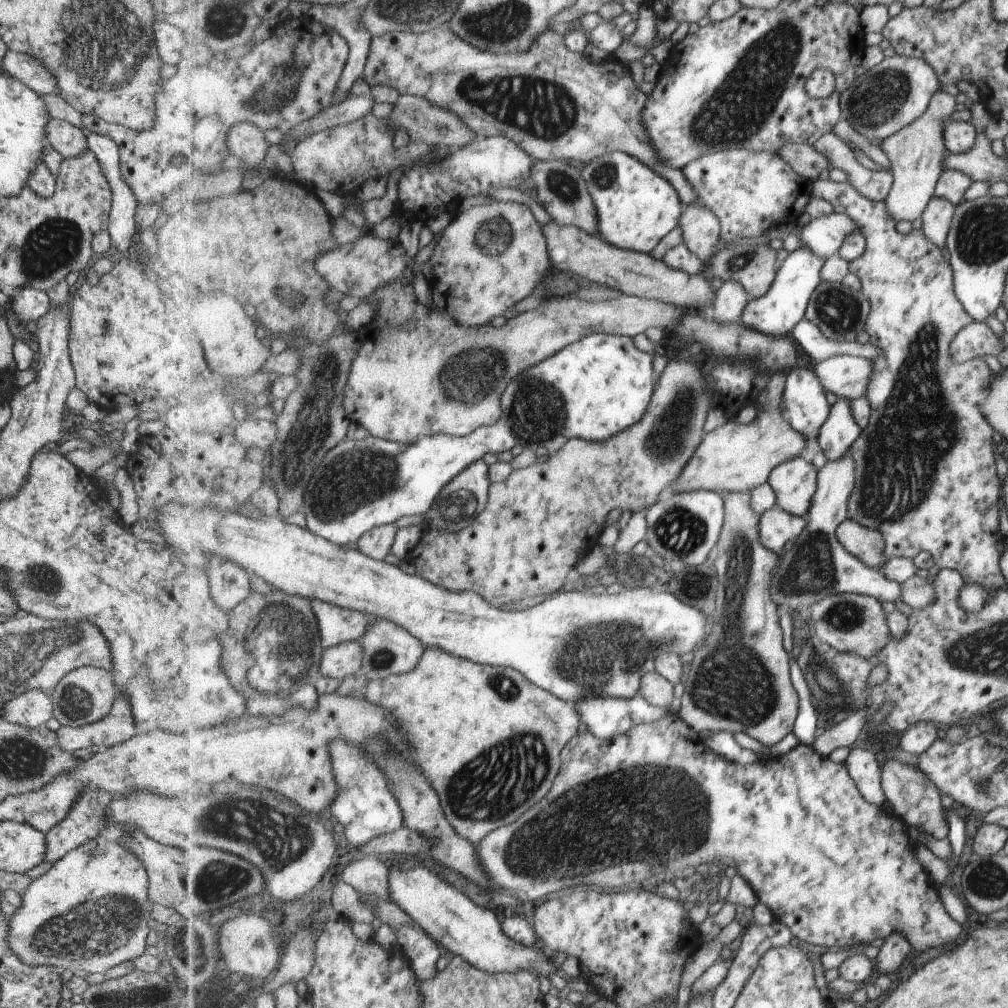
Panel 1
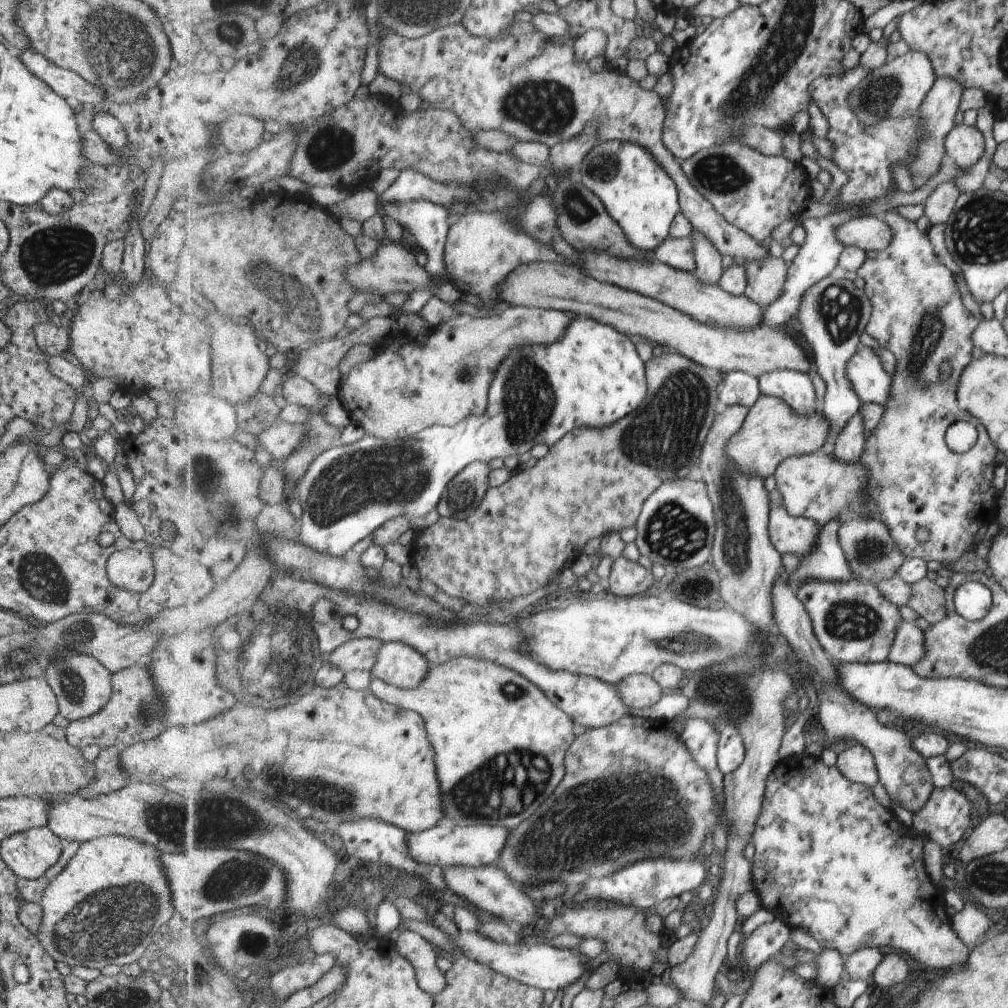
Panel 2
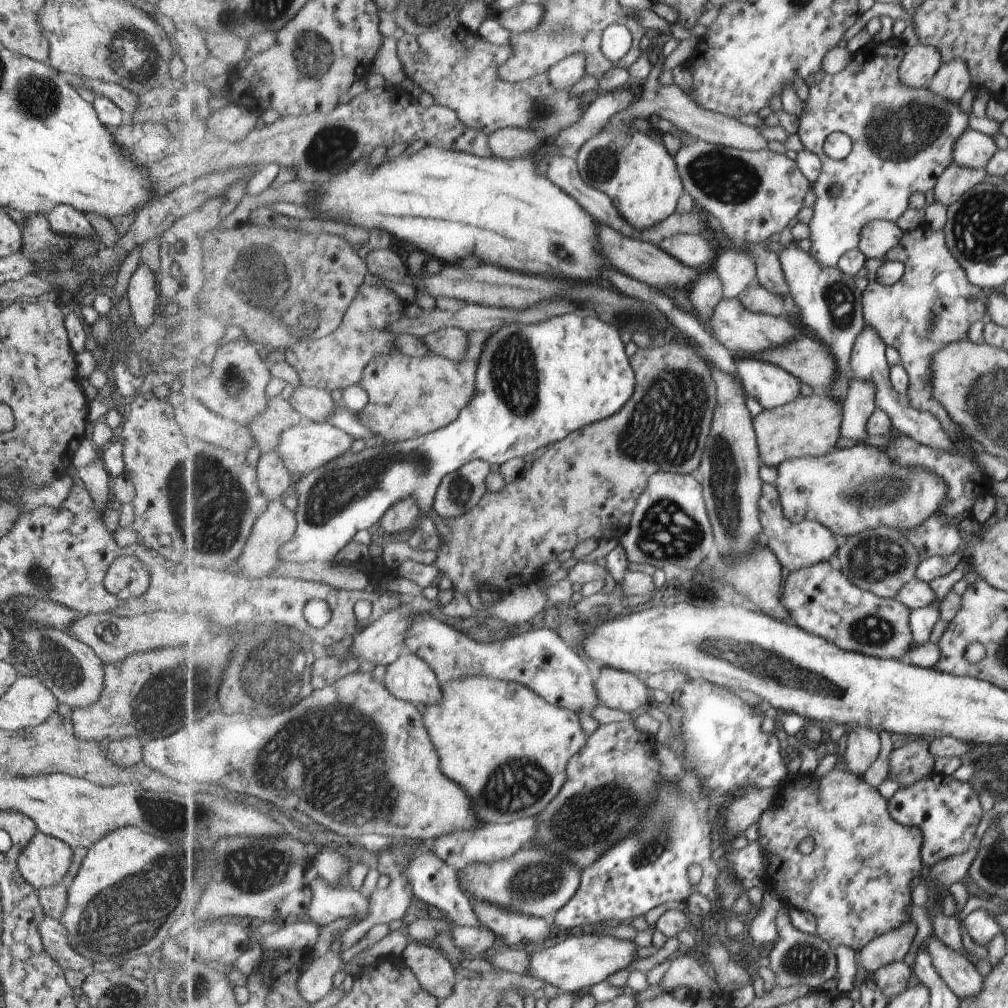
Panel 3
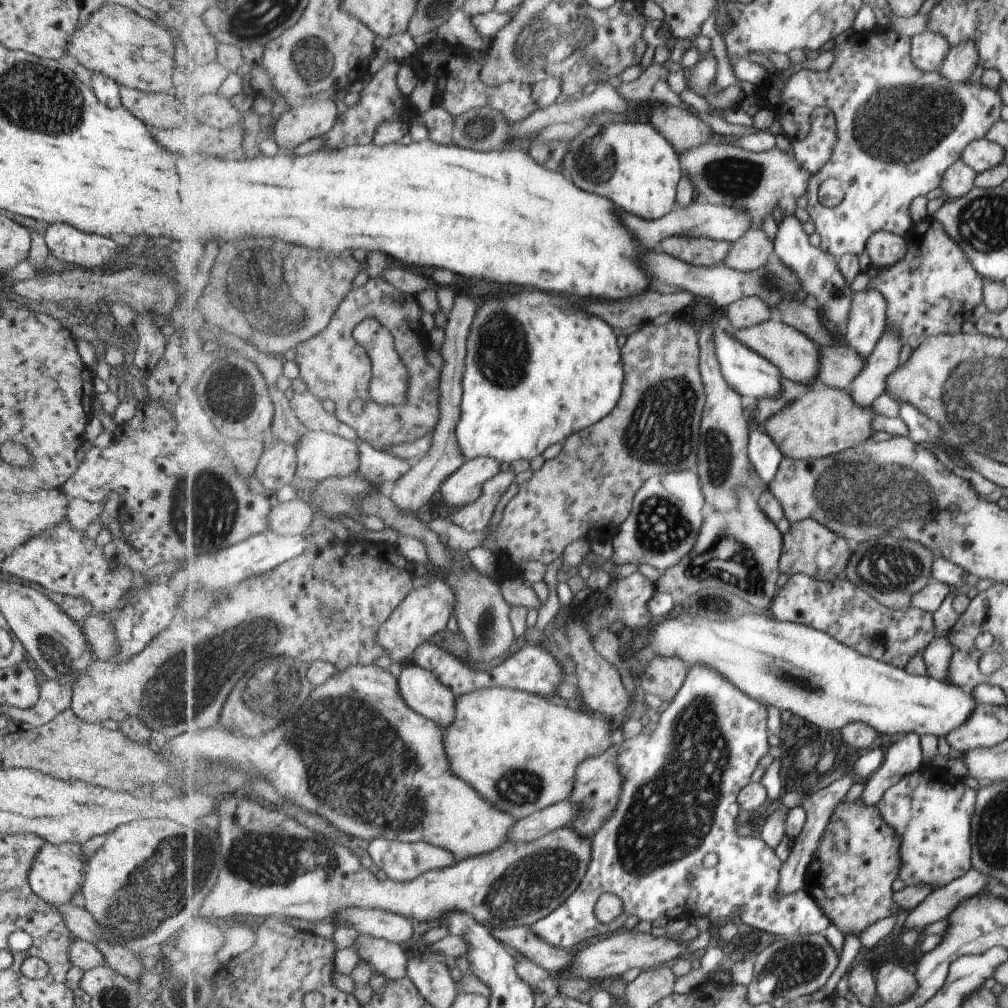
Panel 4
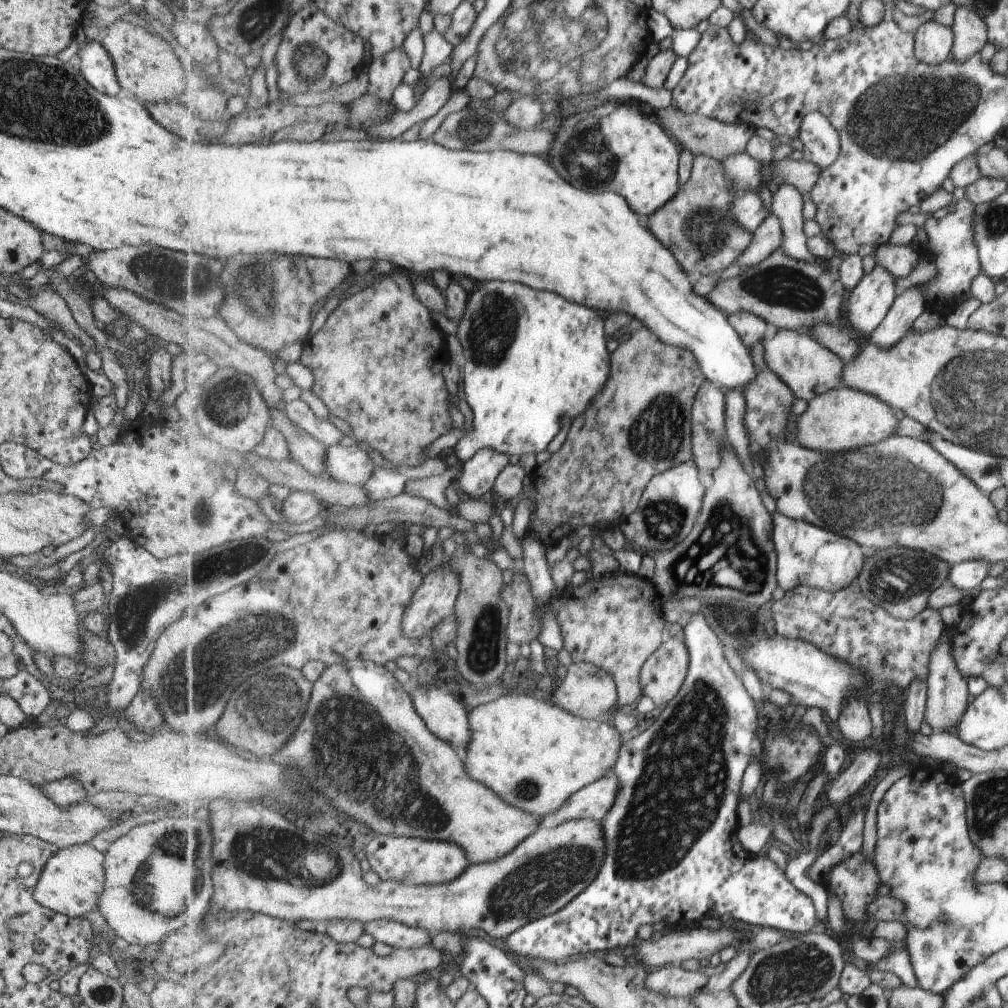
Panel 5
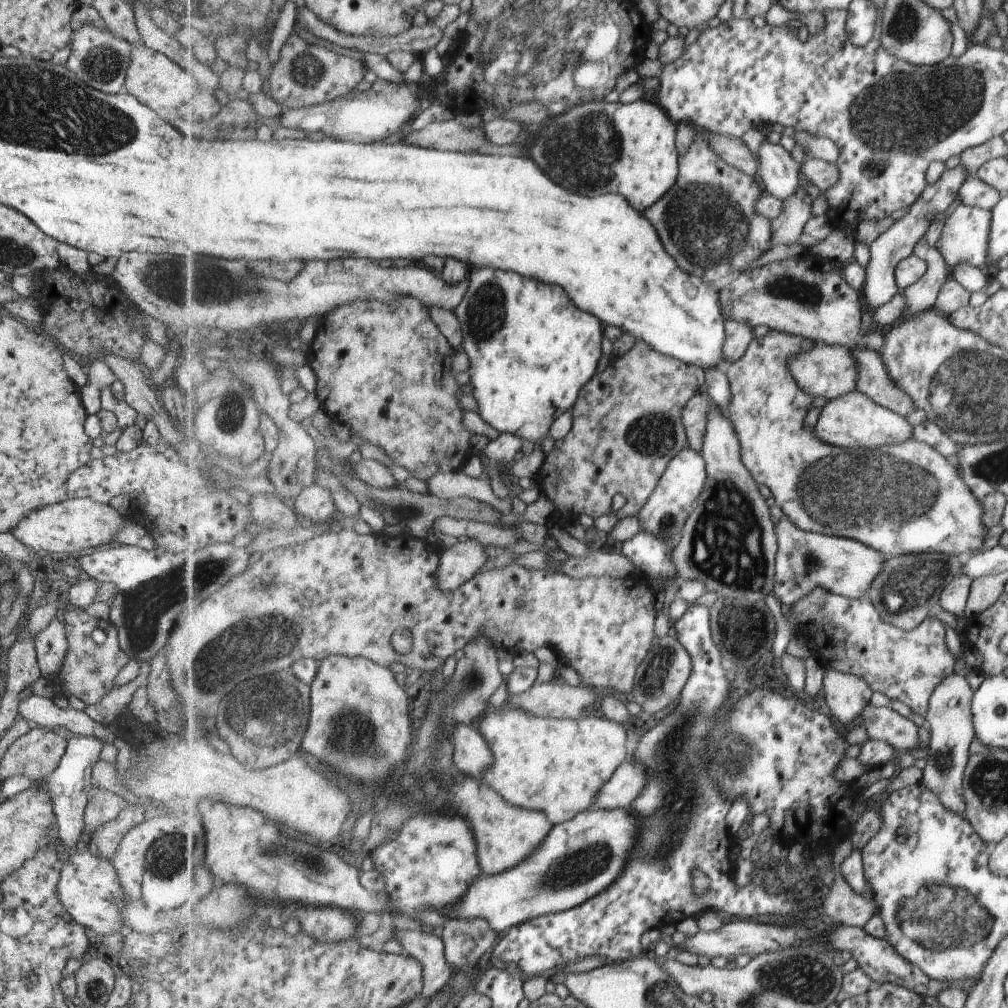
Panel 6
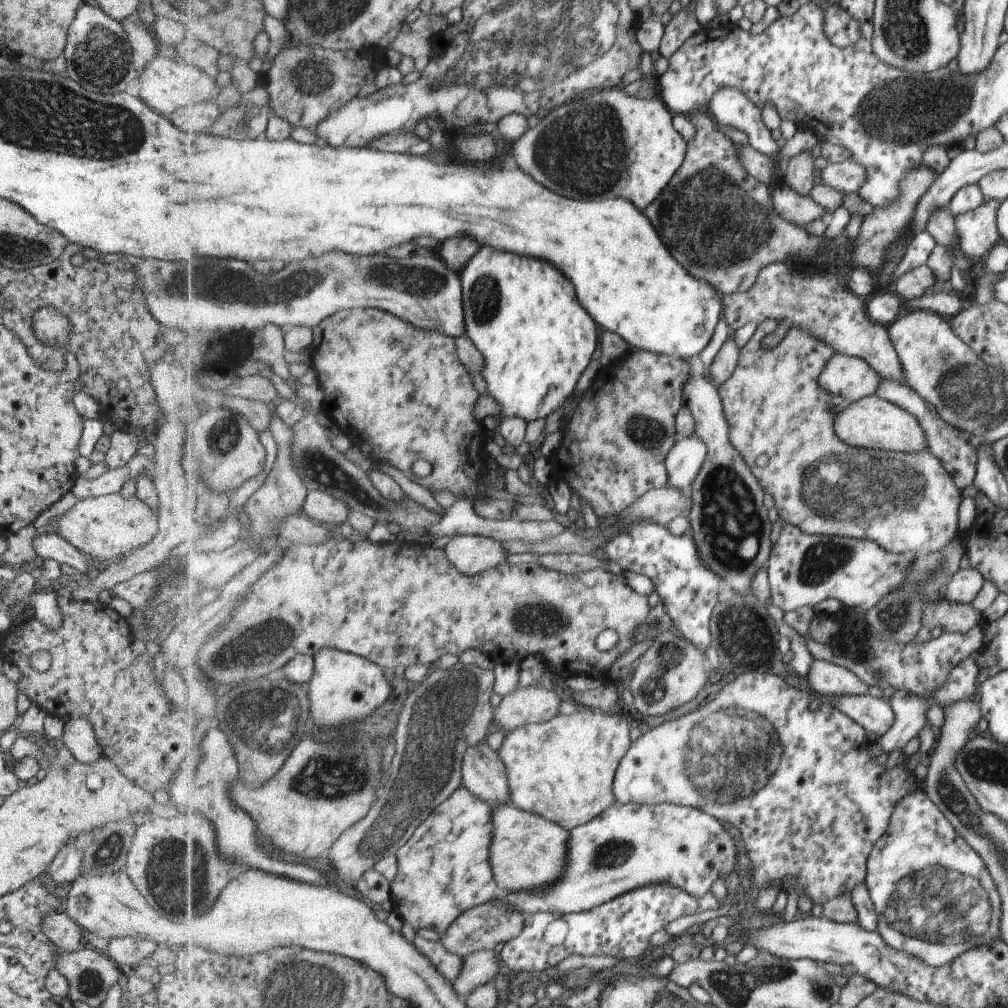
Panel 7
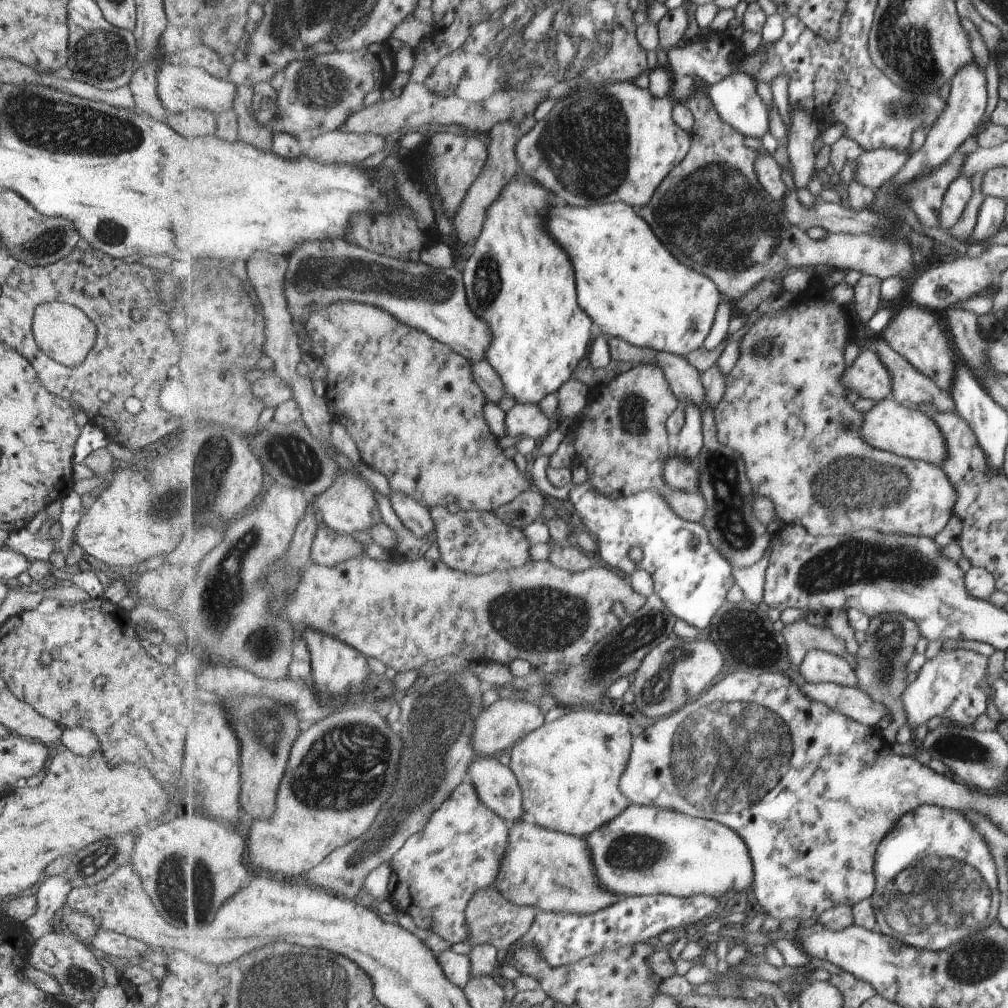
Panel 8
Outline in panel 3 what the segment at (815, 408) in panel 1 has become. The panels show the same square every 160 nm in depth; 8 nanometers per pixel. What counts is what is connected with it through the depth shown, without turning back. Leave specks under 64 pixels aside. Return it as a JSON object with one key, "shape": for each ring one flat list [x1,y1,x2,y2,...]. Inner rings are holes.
{"shape":[[734,353,733,358,738,378,744,385,744,390,748,391,751,397,758,399,765,409,786,405,801,396,799,394,801,392,801,380,794,374,786,371,782,366,776,365,774,362,758,359,757,357,737,357]]}

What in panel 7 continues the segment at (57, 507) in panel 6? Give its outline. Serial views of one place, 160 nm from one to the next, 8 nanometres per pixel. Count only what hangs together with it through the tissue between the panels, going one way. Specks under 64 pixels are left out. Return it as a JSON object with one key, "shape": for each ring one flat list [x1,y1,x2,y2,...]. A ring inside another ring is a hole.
{"shape":[[119,493,85,497,70,506,59,520,57,531,79,552,100,560,119,560,125,552,131,552,146,545,158,531,158,512,149,509,135,495,122,498]]}

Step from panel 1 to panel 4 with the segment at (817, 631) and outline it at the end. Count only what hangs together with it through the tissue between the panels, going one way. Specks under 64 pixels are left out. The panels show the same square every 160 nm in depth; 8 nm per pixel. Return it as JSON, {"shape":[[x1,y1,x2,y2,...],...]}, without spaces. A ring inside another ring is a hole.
{"shape":[[803,573,796,574,779,590,776,599,772,601,771,610,778,621,799,623,826,632,866,657,899,668,904,668,913,655,925,650,934,637,932,613,911,606,901,610,890,609,856,584,850,583,847,578,821,581]]}

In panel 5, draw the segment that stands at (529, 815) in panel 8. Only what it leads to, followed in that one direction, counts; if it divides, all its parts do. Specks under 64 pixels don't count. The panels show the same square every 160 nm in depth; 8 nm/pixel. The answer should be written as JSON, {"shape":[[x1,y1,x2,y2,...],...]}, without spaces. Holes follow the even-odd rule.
{"shape":[[510,693,489,701,488,703,477,706,474,709,469,709,468,717,472,730,472,739,468,746,467,752,464,753,466,771,473,780,479,781,481,784,488,786,491,790,496,791,501,795,505,802,513,806,522,808,536,817,546,817,548,814,559,810,576,792,584,789,587,785,602,779,611,768,618,763,620,752,622,749,623,740,620,730,607,722,600,722,599,719,584,719,580,716,571,714,569,711,563,710,559,705,551,704,547,700,539,700,526,694]]}

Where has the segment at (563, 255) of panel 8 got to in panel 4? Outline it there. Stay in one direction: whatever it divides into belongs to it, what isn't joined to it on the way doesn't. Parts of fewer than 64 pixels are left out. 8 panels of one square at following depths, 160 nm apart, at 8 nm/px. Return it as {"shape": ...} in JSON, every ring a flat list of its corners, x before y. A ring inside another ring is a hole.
{"shape":[[523,290,517,294,495,294,479,300,478,313,473,321,468,340,468,355,466,358,466,372,464,374,462,400,462,417,457,425,457,438,466,460,479,457,491,457,511,464,515,460,531,460,535,456,541,456,547,446,564,442,573,433,597,424,605,416,611,414,611,410,617,406,621,392,623,392,623,380,625,380,624,362,621,358,619,340,615,336,615,330,603,318,585,312,581,306,571,304,565,296,555,296,539,290]]}

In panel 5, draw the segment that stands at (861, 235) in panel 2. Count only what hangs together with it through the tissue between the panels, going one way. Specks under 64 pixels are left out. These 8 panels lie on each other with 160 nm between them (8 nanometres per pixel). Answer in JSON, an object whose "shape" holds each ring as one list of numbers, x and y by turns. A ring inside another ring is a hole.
{"shape":[[889,242,873,248,871,254,875,264,887,269,895,278,905,278,915,268,921,256,911,246,893,245]]}

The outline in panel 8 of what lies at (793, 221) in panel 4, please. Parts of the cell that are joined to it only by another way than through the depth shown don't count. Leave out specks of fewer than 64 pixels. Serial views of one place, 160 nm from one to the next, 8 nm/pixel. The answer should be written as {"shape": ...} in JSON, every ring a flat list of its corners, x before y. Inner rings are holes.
{"shape":[[736,72,715,83,708,89,708,93,725,122,740,130,745,136,763,138,769,130,769,112,763,98,757,92,757,81,749,72]]}

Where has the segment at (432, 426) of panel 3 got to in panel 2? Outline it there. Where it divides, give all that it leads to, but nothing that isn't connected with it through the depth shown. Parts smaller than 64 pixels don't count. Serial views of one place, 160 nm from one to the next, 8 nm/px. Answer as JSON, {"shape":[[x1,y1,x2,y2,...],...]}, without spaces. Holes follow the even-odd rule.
{"shape":[[510,305,508,309,501,311,499,314,482,317,459,315,455,320,435,328,427,339,413,339,406,337,400,330,400,333,398,333,397,336,386,340,387,346,385,346,377,356,353,367,353,370,346,380,341,381,340,391,337,395,344,401,345,406,350,410,352,423,361,426,365,430,365,434,380,438,383,441,403,440,404,438,419,434,433,425,445,425,448,427,457,426,465,419,468,419,473,415,483,414,487,410,489,384,491,384,496,377,495,374,499,365,508,357,508,354,513,349,516,349,521,345,552,345,553,342,559,341,561,337,564,337,567,334,567,330,569,330,569,326,571,326,572,322,575,321,575,317,569,318,569,316,564,313,565,312,558,311,557,309,543,310,539,307,514,307,513,305]]}

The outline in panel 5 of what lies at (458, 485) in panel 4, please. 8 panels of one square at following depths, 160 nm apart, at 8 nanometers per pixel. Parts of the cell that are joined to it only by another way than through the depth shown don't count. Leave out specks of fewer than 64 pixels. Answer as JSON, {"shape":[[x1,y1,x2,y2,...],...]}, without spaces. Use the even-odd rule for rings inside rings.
{"shape":[[485,447,473,455,462,468,459,486,467,497,492,496,497,477,507,465,509,455,491,447]]}

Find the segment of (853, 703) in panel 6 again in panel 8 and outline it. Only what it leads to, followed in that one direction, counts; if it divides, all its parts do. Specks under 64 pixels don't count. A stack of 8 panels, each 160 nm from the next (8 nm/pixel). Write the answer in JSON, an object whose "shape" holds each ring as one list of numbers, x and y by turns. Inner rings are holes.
{"shape":[[809,650,798,671,807,683,832,682,856,687,856,678,849,662,842,655,831,651]]}

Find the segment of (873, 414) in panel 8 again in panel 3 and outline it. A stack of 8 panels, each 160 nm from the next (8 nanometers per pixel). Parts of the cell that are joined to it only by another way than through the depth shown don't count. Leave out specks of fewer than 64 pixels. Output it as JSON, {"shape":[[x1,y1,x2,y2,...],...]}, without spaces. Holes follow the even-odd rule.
{"shape":[[831,393,799,396,786,405,764,409,754,421,761,458,768,465,778,467,787,460,829,454,836,449,835,446,842,436,843,422,844,402]]}

